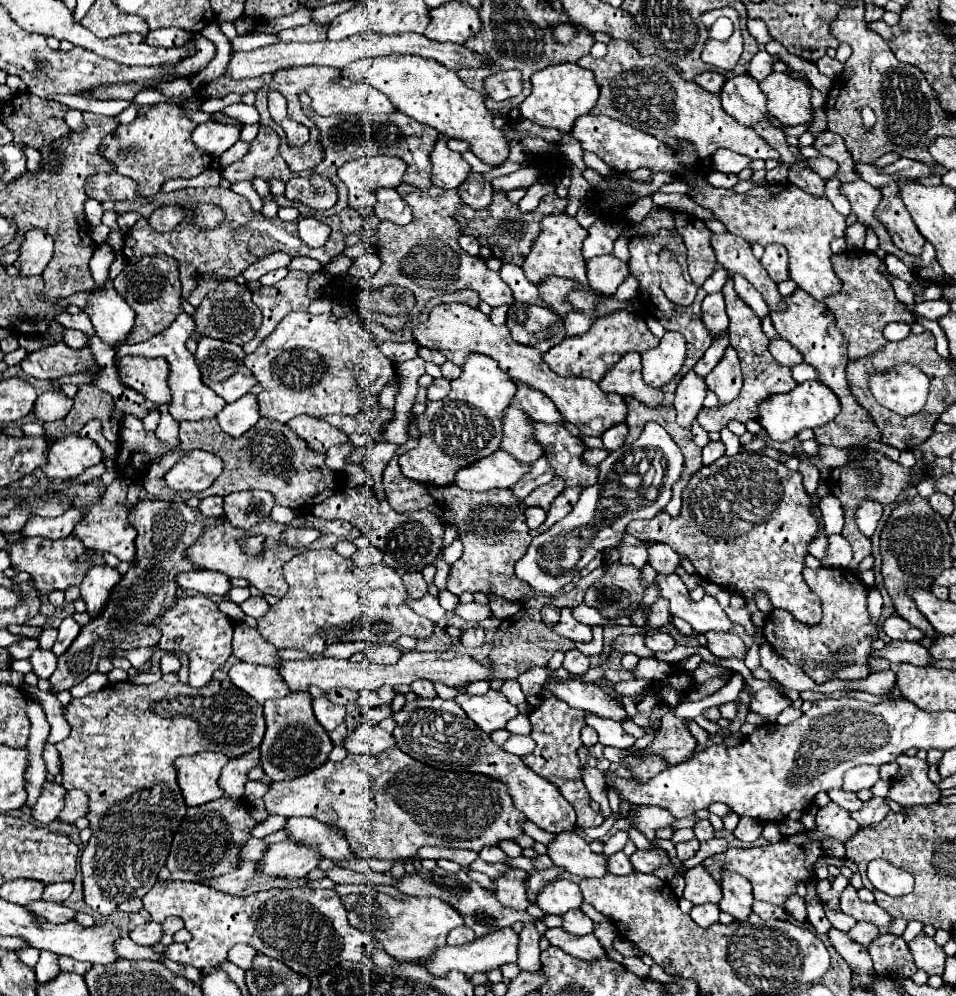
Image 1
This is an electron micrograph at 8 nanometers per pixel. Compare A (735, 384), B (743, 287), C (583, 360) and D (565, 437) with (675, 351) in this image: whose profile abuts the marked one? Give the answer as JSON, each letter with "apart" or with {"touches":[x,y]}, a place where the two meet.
{"A":"apart","B":"apart","C":{"touches":[651,348]},"D":"apart"}

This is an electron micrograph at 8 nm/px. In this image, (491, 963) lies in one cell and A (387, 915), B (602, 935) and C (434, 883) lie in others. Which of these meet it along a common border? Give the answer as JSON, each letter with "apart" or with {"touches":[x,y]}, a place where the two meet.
{"A":{"touches":[431,953]},"B":"apart","C":{"touches":[493,931]}}

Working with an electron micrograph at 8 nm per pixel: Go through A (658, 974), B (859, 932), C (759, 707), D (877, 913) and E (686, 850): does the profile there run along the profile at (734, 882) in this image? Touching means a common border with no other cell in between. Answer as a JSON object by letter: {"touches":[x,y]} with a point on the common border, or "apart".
{"A":"apart","B":"apart","C":"apart","D":"apart","E":"apart"}

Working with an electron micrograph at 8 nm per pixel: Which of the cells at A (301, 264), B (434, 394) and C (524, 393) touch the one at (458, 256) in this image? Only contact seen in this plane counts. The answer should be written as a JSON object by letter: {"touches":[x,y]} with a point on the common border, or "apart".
{"A":"apart","B":"apart","C":"apart"}

